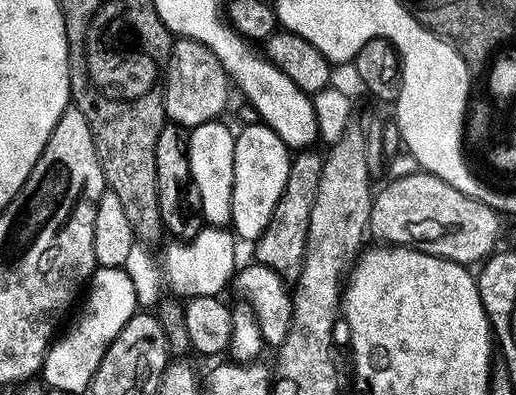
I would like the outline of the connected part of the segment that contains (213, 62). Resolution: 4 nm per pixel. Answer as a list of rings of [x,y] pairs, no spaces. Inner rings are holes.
[[[179,38],[174,41],[163,85],[163,105],[168,121],[190,130],[199,124],[222,117],[231,91],[233,92],[233,85],[213,50],[196,40]]]

